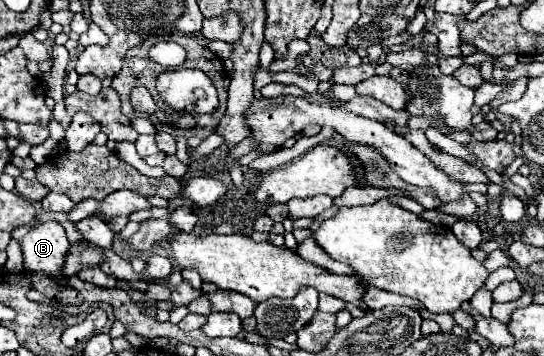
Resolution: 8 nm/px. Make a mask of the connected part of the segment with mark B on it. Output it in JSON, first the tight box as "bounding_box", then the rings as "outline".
{"bounding_box":[21,220,69,276],"outline":[[[47,220],[31,228],[21,240],[25,270],[45,272],[47,276],[61,276],[61,266],[69,250],[69,240],[59,222]]]}

